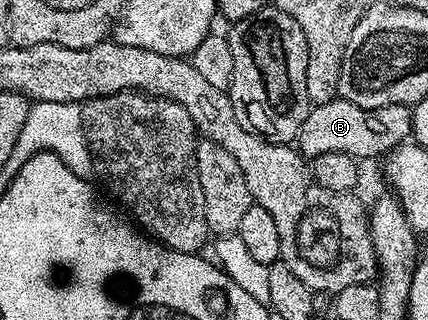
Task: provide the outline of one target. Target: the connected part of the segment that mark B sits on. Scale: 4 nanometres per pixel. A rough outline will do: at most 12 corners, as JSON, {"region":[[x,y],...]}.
{"region":[[315,105],[301,156],[380,156],[412,136],[412,108]]}

